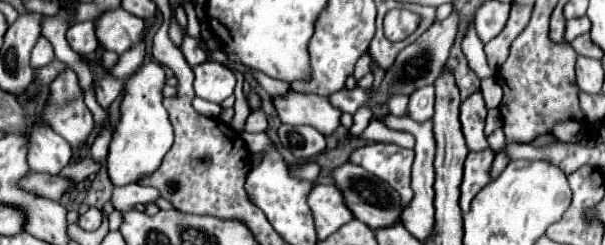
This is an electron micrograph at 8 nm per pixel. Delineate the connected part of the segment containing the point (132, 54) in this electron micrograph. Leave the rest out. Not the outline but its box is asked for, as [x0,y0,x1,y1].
[112,42,146,78]

